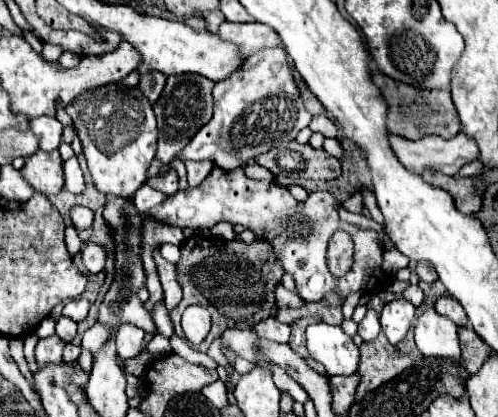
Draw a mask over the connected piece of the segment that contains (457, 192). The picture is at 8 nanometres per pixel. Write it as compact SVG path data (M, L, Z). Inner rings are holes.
M424 170L424 172L422 172L422 178L428 180L432 186L450 192L450 196L452 196L454 202L456 202L456 208L458 208L462 214L476 214L476 212L480 210L482 198L474 192L474 182L472 182L472 178L454 180L452 176L440 174L440 172L436 172L436 170Z

